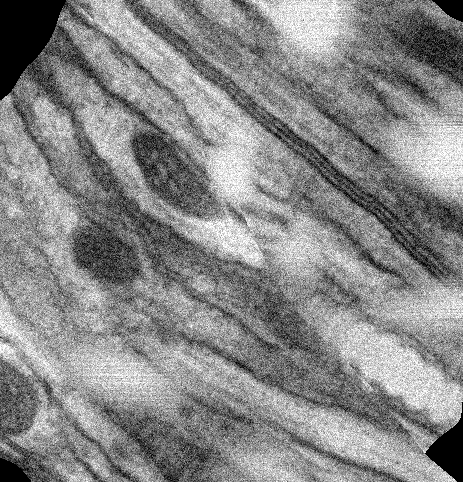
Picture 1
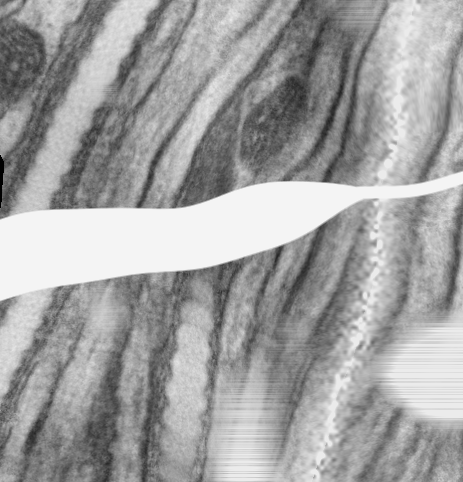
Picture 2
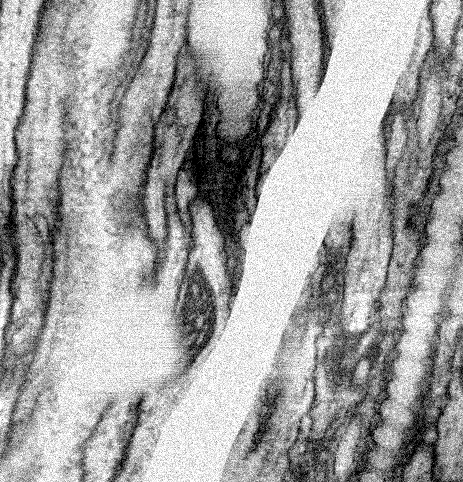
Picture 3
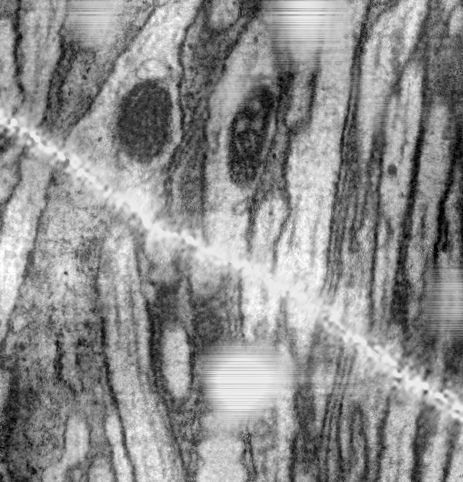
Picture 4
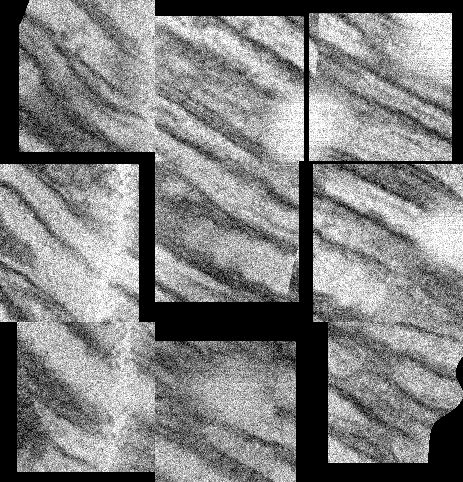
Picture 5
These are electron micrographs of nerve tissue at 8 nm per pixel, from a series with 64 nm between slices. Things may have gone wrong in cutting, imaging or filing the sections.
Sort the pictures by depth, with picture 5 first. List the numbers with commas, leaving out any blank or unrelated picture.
5, 2, 3, 1, 4

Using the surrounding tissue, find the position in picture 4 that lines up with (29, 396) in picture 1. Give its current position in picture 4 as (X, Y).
(8, 142)

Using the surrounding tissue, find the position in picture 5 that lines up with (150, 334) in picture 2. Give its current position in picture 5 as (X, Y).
(268, 360)

